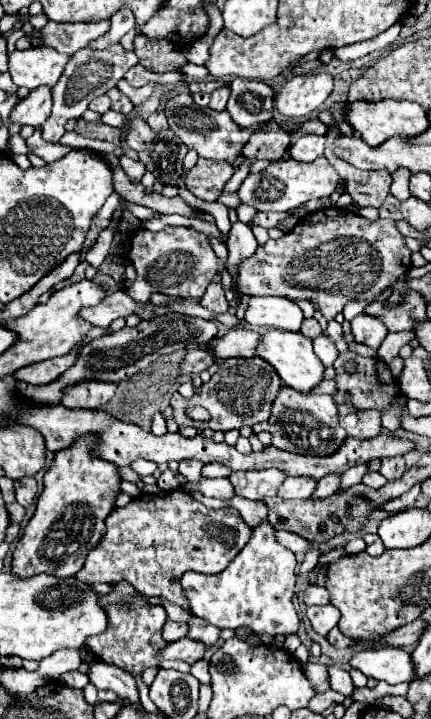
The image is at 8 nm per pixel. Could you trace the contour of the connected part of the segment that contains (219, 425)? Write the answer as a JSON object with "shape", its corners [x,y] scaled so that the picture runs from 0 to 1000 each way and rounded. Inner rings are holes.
{"shape":[[[582,497],[582,499],[536,499],[536,502],[517,502],[508,508],[508,516],[499,522],[490,522],[490,527],[480,533],[466,535],[466,544],[452,547],[443,555],[420,552],[415,547],[401,547],[397,552],[397,566],[401,566],[401,583],[411,586],[415,594],[452,594],[452,597],[490,597],[490,599],[536,599],[536,597],[559,597],[568,591],[592,591],[601,586],[619,586],[629,577],[629,561],[638,555],[638,549],[652,541],[652,530],[647,522],[638,519],[638,513],[629,513],[629,508],[619,508],[619,502],[601,502],[601,497]],[[466,563],[490,574],[490,586],[480,588],[457,588],[448,583],[439,583],[425,569],[434,566],[452,566]]]}

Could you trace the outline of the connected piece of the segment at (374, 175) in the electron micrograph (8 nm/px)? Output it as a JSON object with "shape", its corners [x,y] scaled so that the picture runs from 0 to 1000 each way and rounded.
{"shape":[[[763,179],[759,185],[759,204],[754,204],[754,218],[777,229],[782,241],[796,241],[805,246],[805,268],[819,274],[824,285],[833,288],[870,288],[879,291],[903,271],[903,257],[907,257],[907,243],[889,238],[833,238],[814,235],[814,229],[796,229],[782,218],[768,218],[768,191],[787,185],[782,179]]]}

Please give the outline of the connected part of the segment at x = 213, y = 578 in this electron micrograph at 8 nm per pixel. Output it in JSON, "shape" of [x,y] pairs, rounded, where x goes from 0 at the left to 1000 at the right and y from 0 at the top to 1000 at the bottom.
{"shape":[[[615,725],[596,736],[587,736],[582,750],[522,794],[503,800],[466,800],[443,794],[425,800],[420,814],[429,830],[443,839],[448,855],[485,864],[499,872],[578,872],[592,880],[657,880],[666,885],[684,880],[696,869],[689,850],[680,844],[684,786],[684,772],[666,761],[638,755],[638,739]]]}

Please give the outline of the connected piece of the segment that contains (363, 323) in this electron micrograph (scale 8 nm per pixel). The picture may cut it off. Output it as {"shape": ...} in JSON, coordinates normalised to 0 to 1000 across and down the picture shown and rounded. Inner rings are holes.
{"shape":[[[833,435],[828,441],[814,444],[814,460],[819,460],[824,474],[847,477],[847,480],[856,480],[865,485],[879,485],[884,474],[903,463],[898,455],[875,441],[861,441],[852,435]]]}

